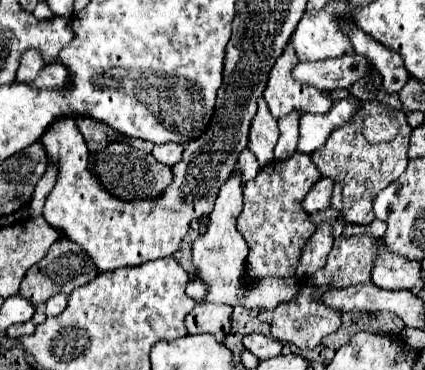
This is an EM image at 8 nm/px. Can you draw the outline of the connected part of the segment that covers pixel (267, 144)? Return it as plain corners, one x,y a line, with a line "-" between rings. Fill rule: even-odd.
264,98
258,100
258,112
250,126
248,136
248,148
258,156
260,166
266,166
274,160
274,146
278,140
278,126
274,116
270,116
270,110
266,108

